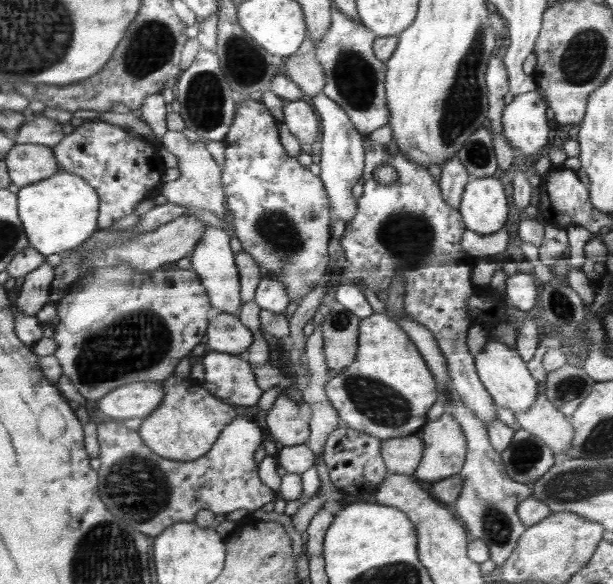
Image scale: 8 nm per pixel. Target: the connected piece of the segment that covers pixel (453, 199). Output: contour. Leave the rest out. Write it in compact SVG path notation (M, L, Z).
M458 154L454 155L448 162L440 165L442 169L442 178L438 185L448 204L451 204L456 210L459 209L462 202L463 191L472 179L468 173L467 167L458 159Z

